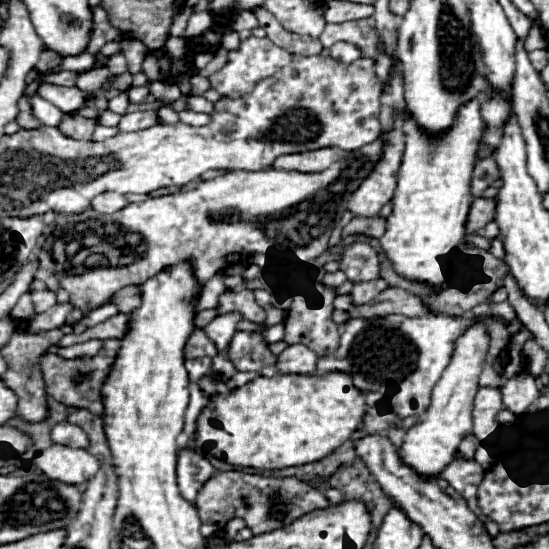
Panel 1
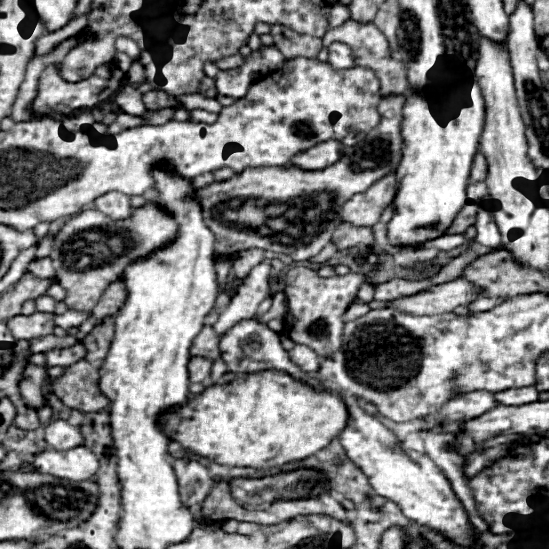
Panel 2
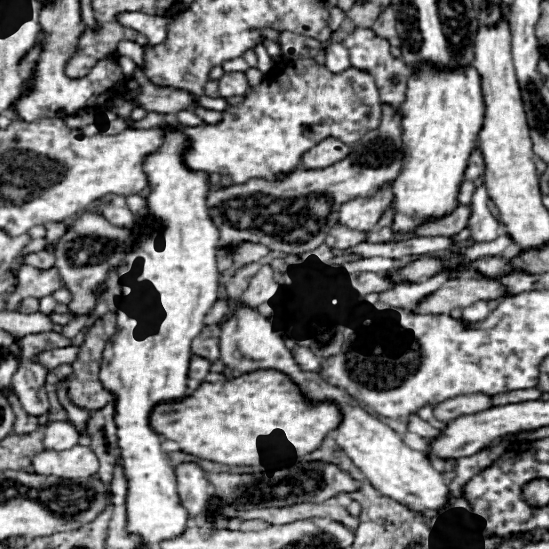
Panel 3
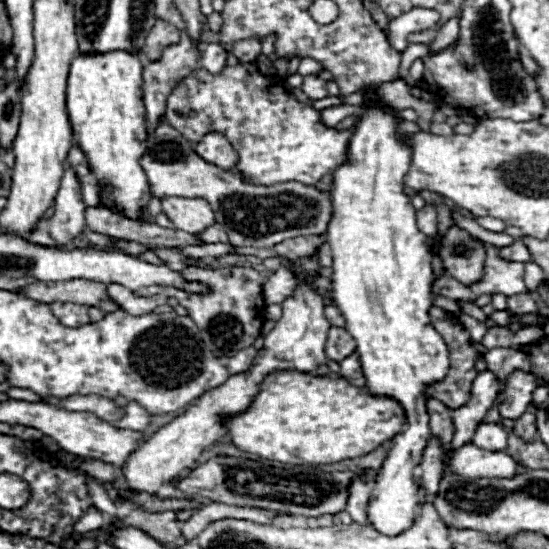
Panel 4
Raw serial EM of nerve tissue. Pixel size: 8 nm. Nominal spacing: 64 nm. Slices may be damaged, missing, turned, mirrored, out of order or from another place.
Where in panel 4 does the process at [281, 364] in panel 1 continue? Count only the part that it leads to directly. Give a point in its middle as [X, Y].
[240, 363]

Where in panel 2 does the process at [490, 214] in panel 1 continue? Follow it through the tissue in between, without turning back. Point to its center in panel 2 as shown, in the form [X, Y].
[467, 217]

